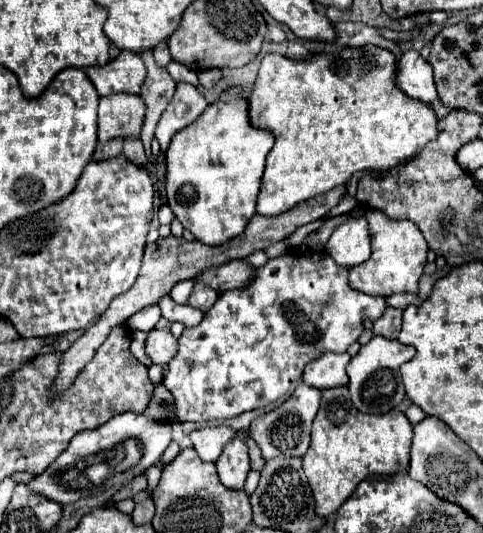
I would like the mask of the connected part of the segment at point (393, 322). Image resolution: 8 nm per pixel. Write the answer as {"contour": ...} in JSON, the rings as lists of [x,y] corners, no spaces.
{"contour":[[[388,307],[388,311],[374,321],[372,333],[382,335],[386,339],[396,339],[400,333],[400,325],[402,325],[402,311]]]}

